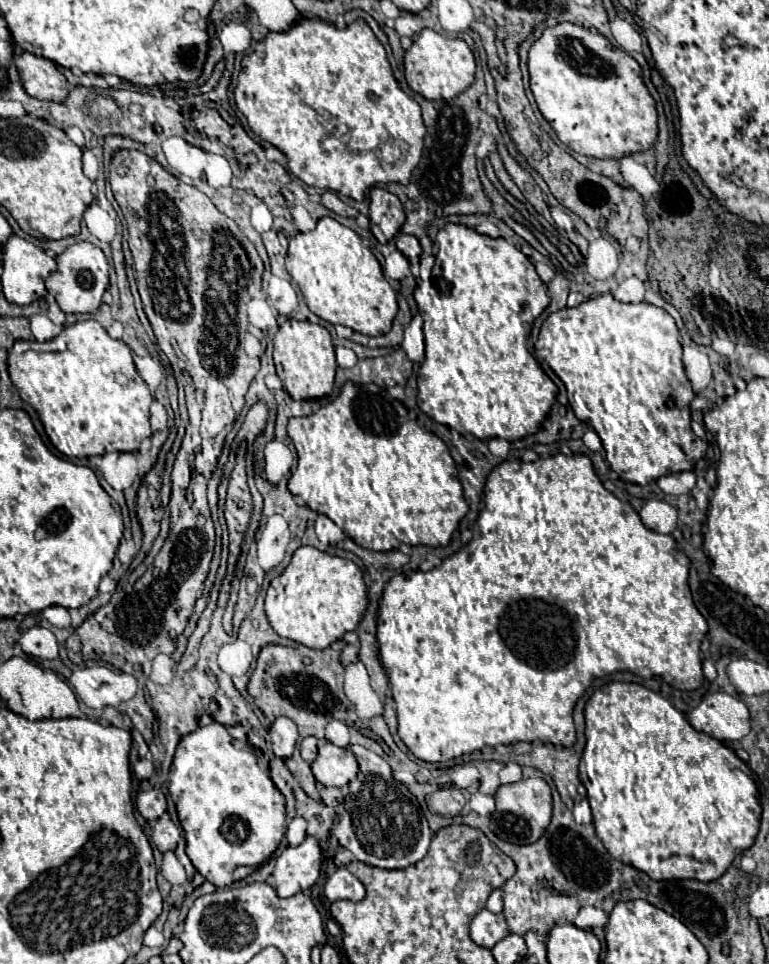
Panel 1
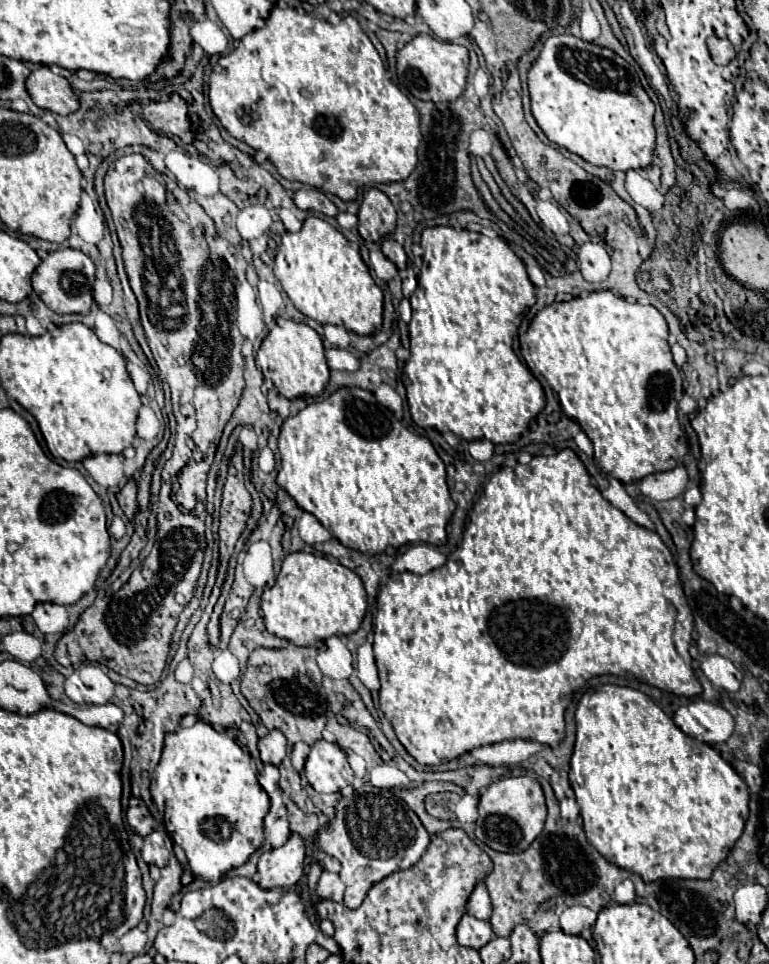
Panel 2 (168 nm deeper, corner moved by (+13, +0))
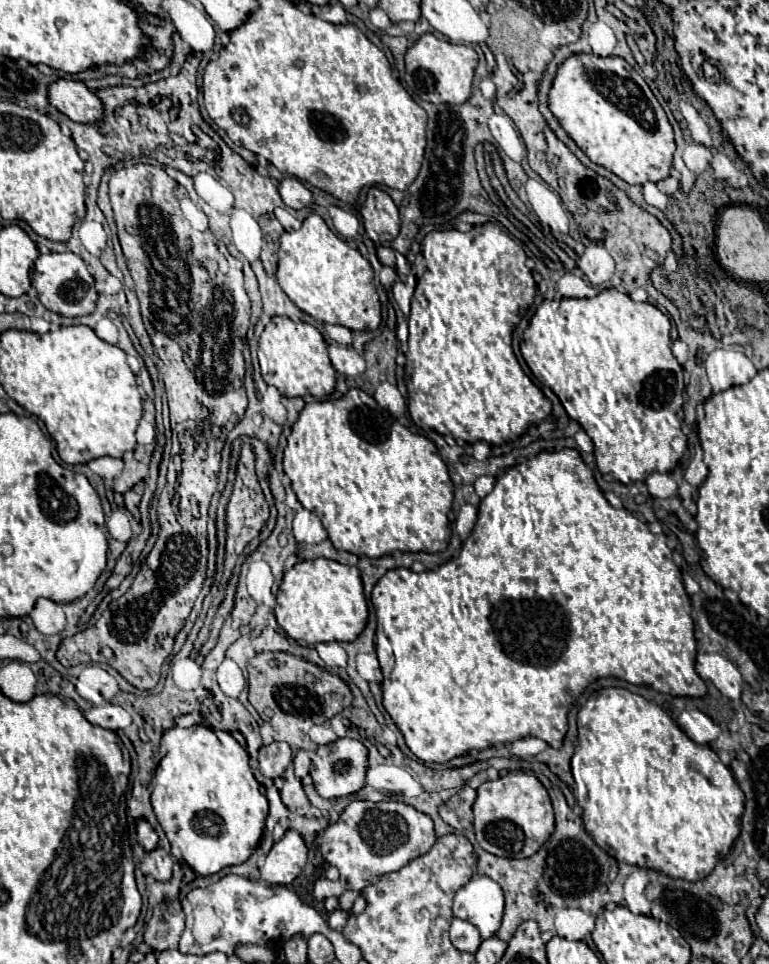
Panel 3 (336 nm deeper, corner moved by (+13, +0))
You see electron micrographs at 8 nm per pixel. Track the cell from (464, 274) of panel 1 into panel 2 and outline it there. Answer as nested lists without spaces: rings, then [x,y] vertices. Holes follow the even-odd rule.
[[[428,227],[422,231],[422,269],[418,273],[418,287],[410,295],[412,305],[412,317],[408,324],[410,340],[410,357],[402,370],[401,379],[406,389],[406,401],[410,407],[410,415],[416,425],[420,427],[432,427],[440,433],[452,431],[454,435],[466,441],[474,439],[488,439],[492,443],[514,443],[522,435],[522,431],[528,427],[530,419],[534,419],[542,407],[544,407],[544,391],[538,379],[530,373],[530,369],[516,357],[512,349],[512,339],[518,333],[522,321],[522,315],[526,309],[530,309],[536,303],[534,297],[534,285],[530,283],[524,263],[514,255],[514,251],[508,247],[508,243],[500,237],[486,237],[482,233],[472,233],[466,229],[454,229],[454,227]]]

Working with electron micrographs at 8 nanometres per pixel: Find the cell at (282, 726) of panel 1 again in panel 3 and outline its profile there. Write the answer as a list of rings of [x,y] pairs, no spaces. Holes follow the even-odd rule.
[[[270,743],[260,749],[260,773],[268,779],[278,779],[292,763],[292,751],[288,743]]]

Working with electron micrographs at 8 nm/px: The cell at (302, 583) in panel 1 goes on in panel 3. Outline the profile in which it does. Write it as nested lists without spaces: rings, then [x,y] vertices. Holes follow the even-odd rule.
[[[310,559],[292,565],[276,593],[274,615],[278,625],[294,641],[316,645],[326,641],[356,641],[368,621],[368,603],[360,571],[332,559]]]

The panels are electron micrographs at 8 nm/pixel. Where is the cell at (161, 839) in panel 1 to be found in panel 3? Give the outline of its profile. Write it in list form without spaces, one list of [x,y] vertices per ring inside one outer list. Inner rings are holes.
[[[162,847],[146,853],[140,869],[144,875],[150,875],[154,877],[156,881],[170,881],[172,879],[172,865],[174,865],[174,859],[170,853],[166,853]]]

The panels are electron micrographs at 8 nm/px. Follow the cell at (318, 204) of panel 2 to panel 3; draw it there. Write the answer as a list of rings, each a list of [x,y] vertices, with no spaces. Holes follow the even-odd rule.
[[[286,177],[280,181],[278,185],[278,193],[282,197],[282,201],[286,203],[286,207],[290,209],[302,209],[312,205],[312,193],[296,179],[296,177]]]

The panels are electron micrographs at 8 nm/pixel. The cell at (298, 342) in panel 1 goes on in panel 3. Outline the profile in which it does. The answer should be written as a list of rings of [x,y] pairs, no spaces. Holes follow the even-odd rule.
[[[272,317],[258,341],[258,361],[266,385],[274,385],[284,397],[328,397],[336,387],[336,371],[328,359],[328,343],[322,333],[304,321]]]

